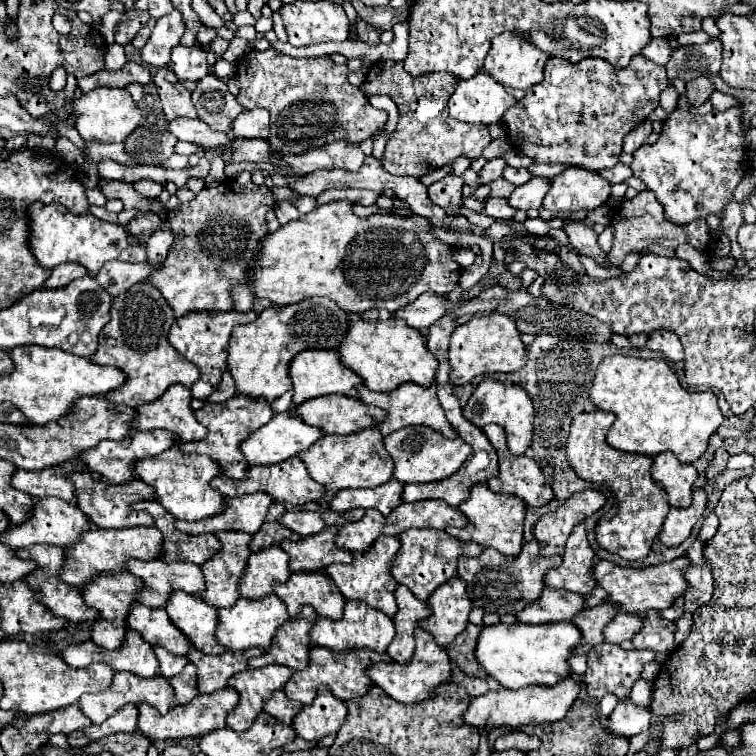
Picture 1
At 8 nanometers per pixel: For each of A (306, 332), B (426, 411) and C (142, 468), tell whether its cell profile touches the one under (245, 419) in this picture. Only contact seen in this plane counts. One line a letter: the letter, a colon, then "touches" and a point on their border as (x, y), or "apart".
A: touches (252, 398)
B: apart
C: touches (202, 455)

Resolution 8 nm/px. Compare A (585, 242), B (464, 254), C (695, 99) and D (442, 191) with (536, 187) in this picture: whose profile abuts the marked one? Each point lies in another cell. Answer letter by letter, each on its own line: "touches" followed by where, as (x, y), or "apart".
A: apart
B: apart
C: apart
D: apart

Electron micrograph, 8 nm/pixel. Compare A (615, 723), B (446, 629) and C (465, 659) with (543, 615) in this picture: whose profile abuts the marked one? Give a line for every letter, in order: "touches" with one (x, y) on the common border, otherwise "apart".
A: apart
B: apart
C: apart

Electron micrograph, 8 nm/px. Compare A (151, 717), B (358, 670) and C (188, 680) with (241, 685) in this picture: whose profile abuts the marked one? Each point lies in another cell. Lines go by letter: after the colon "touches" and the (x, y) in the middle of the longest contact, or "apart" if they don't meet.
A: touches (236, 704)
B: touches (287, 679)
C: apart

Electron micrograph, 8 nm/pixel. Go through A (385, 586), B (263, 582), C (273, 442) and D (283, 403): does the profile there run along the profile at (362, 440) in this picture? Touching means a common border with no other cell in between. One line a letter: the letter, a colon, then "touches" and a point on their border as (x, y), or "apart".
A: apart
B: apart
C: touches (310, 446)
D: apart

